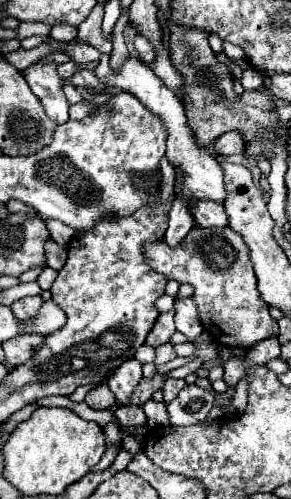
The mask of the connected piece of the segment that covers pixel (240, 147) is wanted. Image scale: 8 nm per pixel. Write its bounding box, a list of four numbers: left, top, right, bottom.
[216,132,246,156]

